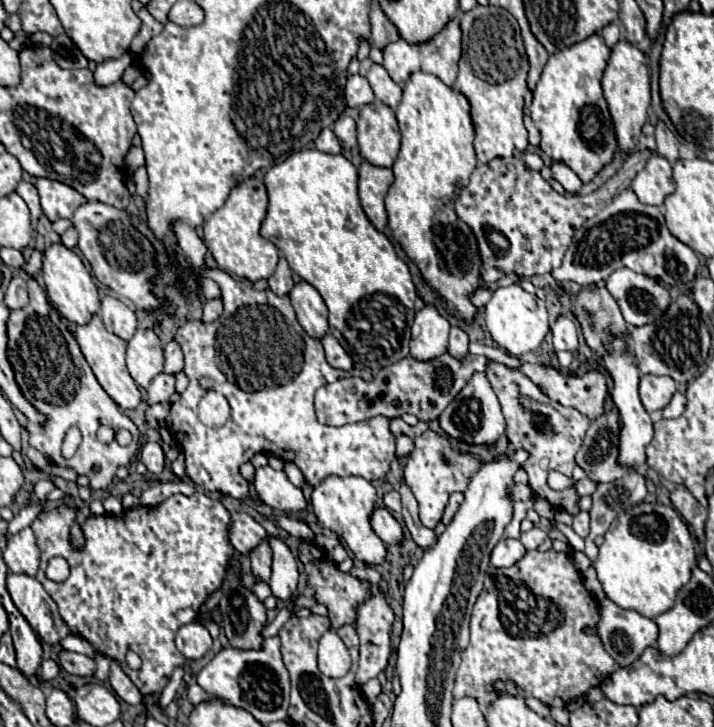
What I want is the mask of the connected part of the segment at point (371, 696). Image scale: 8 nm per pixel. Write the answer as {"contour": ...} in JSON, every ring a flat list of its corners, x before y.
{"contour":[[377,678,376,683,372,681,365,684,361,688,363,698,365,698,369,703,368,705,370,709,372,708,372,705,375,702,375,699,378,697,379,693,381,693,381,690,381,684]]}

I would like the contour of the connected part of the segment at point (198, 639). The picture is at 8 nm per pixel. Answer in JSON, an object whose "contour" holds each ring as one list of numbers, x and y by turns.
{"contour":[[193,621,177,631,175,643,185,657,201,659,211,649,211,635,199,621]]}

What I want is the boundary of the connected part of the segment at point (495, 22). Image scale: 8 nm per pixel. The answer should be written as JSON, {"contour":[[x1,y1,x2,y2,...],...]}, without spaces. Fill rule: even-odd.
{"contour":[[477,5,475,9,461,13,461,31,463,31,463,55,459,61,459,75,453,83,453,89,467,97,471,105,471,117,475,125,475,151,481,163,489,163,495,157,519,157,527,149,527,129,523,125,523,95,527,91,527,71,529,61,523,49,521,31,517,19,493,5]]}

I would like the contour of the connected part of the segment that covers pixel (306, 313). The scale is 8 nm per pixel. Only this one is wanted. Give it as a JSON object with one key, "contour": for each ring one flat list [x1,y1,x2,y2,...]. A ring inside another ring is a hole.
{"contour":[[301,281,293,287,289,297,293,301,293,309,297,313,297,321,301,323,301,327,313,339,323,339,329,333,329,325,327,325,327,307,321,295,309,283]]}

